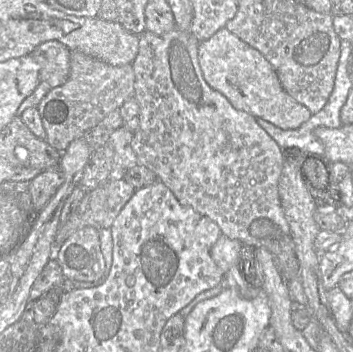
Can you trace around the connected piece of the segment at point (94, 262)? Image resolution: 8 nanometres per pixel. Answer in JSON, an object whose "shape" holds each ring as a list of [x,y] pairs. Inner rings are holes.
{"shape":[[[86,226],[74,232],[60,247],[57,262],[66,280],[100,281],[105,268],[98,230]]]}

